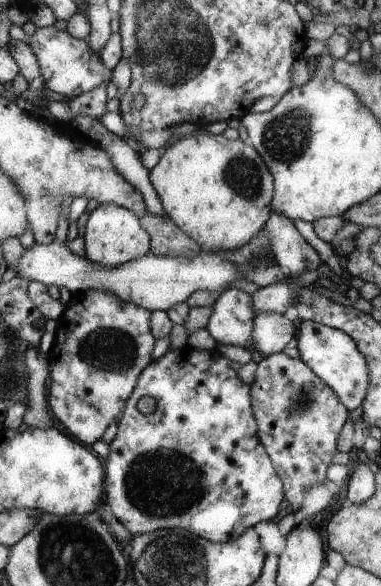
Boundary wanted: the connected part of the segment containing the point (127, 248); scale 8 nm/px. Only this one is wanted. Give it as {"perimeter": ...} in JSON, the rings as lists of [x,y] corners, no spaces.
{"perimeter":[[[101,204],[97,206],[85,224],[85,257],[95,264],[105,266],[105,268],[115,268],[121,264],[132,263],[139,260],[145,254],[149,255],[149,234],[141,225],[140,218],[127,208],[122,208],[117,204]]]}

